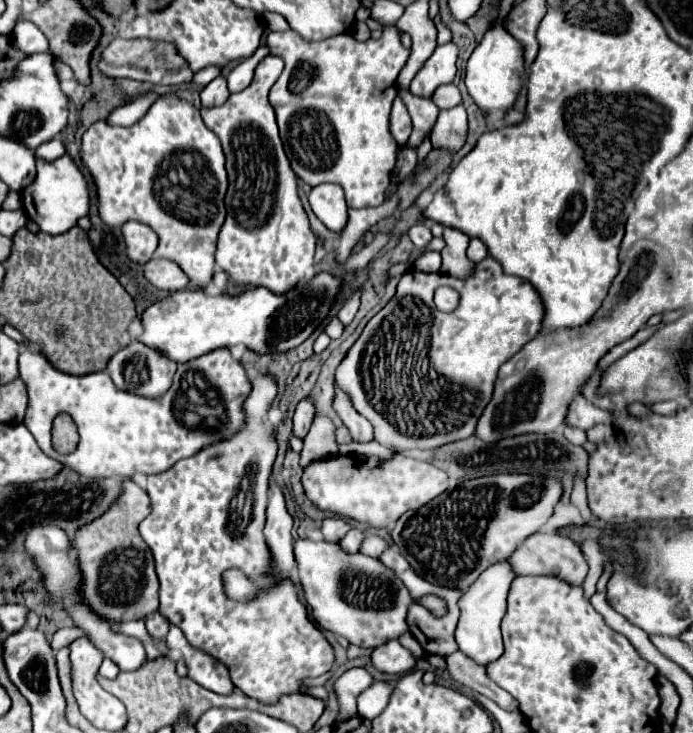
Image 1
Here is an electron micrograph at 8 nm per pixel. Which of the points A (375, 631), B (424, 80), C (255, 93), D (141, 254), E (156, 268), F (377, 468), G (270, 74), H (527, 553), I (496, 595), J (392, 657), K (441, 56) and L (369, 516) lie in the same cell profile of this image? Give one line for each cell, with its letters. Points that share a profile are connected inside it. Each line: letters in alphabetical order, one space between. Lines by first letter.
A
B K
C G
D
E
F L
H
I
J

